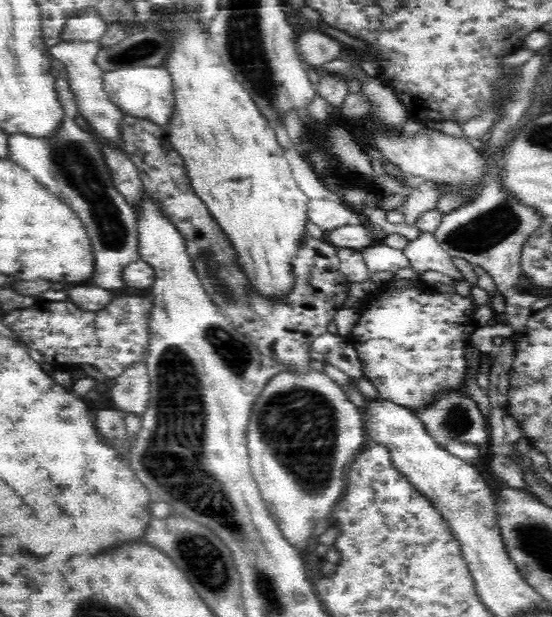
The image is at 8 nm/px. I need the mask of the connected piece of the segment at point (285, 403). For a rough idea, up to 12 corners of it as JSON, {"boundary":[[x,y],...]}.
{"boundary":[[313,365],[282,368],[246,442],[301,553],[364,450],[362,414]]}

